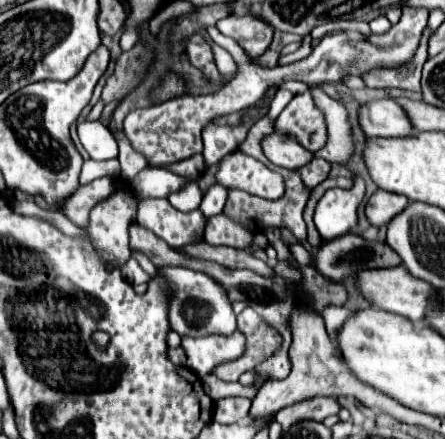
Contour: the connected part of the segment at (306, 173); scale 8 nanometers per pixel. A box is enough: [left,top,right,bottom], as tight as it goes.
[298,159,330,189]

